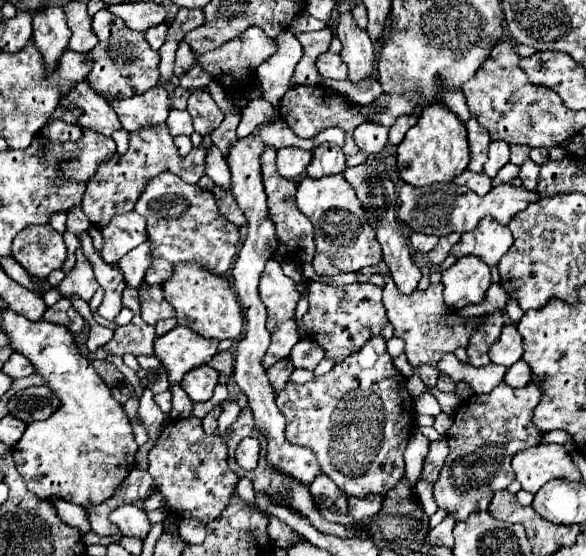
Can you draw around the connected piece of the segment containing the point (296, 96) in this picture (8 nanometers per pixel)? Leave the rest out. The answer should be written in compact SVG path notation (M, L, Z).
M293 86L287 90L287 94L281 98L279 104L279 114L291 126L291 130L297 134L297 138L315 138L321 130L337 126L345 132L345 144L343 152L345 154L355 154L359 148L353 142L353 130L365 122L365 116L357 112L353 106L349 106L349 100L337 94L331 88L325 86Z

